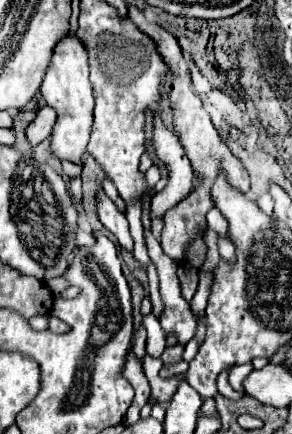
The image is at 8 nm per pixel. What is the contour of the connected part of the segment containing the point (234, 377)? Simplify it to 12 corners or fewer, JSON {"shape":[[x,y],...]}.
{"shape":[[252,364],[232,366],[228,382],[234,390],[242,390],[244,378],[252,372]]}

